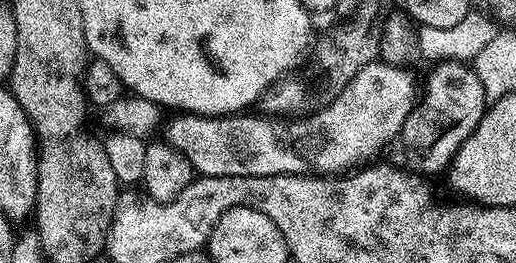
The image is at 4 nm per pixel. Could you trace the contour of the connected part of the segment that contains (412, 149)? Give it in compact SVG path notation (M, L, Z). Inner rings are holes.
M441 60L431 69L434 70L426 77L426 94L417 98L400 134L402 149L406 152L405 164L418 175L445 174L488 108L484 87L469 64Z

